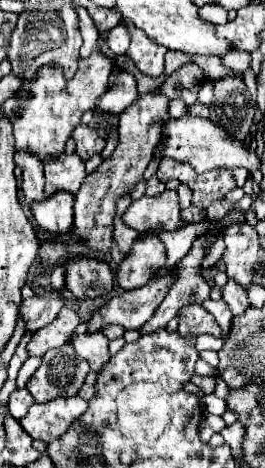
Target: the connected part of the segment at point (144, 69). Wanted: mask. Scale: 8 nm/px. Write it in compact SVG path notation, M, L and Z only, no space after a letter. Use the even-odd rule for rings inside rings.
M123 19L121 23L131 33L131 45L127 49L127 57L135 63L135 67L143 75L149 75L149 77L161 75L165 71L163 57L167 53L167 47L155 47L155 43L151 43L151 39L147 39L147 35L143 35L143 31L135 29L129 19Z

